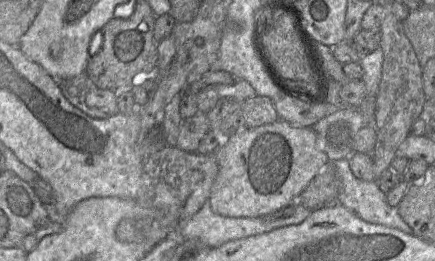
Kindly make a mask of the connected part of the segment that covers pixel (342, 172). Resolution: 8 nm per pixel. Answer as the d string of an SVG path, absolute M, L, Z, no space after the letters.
M348 158L333 165L339 180L338 203L364 221L398 229L412 234L411 227L402 219L396 206L390 206L377 181L363 181L354 176Z

